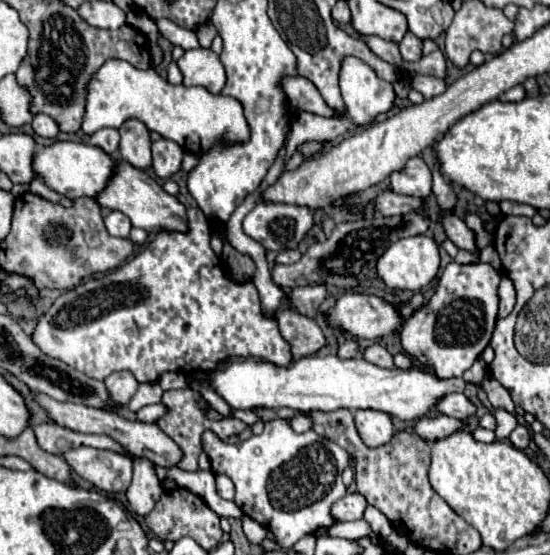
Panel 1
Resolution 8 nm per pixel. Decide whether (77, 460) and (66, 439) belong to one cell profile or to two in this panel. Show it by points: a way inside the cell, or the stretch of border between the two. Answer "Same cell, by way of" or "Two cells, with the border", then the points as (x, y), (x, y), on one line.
Two cells, with the border (62, 455), (72, 448), (89, 446), (98, 450), (114, 451), (133, 459)

